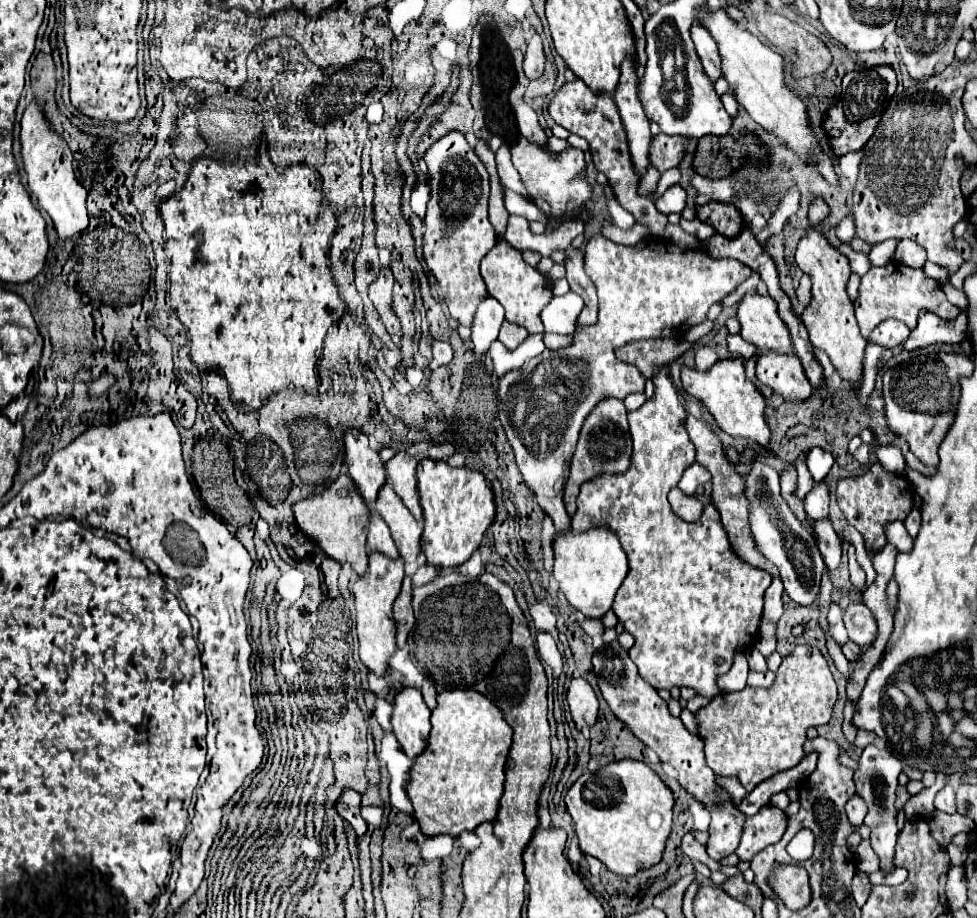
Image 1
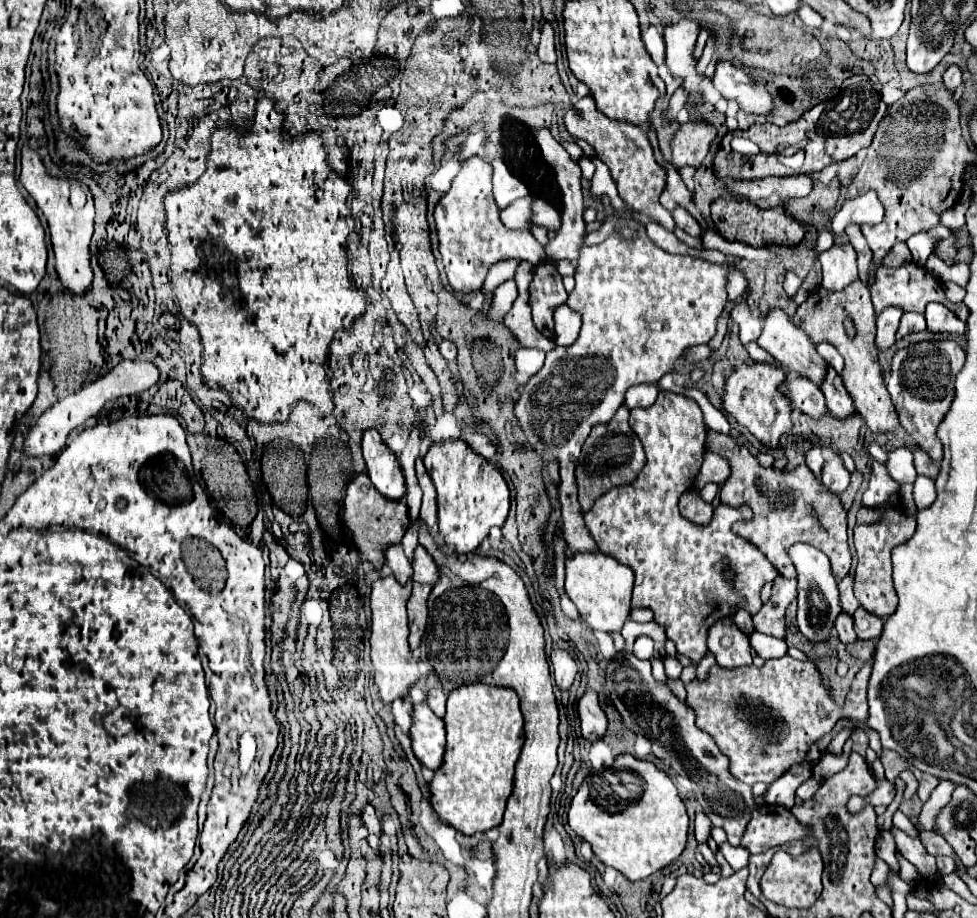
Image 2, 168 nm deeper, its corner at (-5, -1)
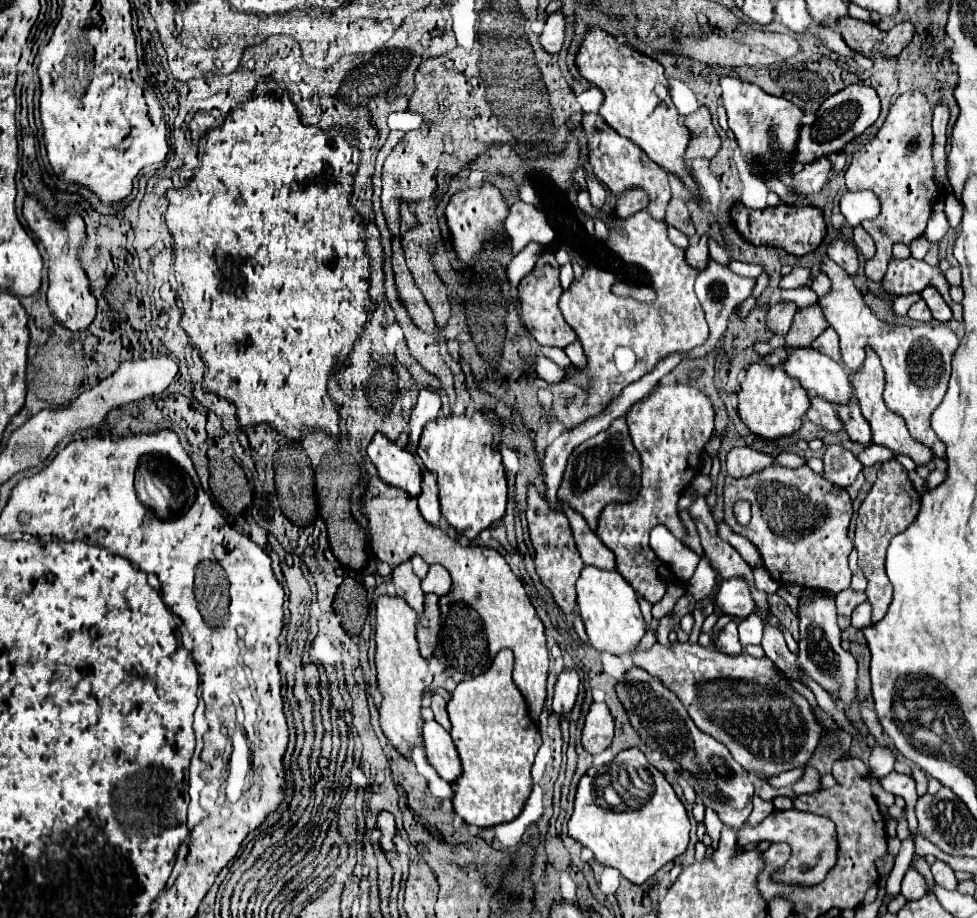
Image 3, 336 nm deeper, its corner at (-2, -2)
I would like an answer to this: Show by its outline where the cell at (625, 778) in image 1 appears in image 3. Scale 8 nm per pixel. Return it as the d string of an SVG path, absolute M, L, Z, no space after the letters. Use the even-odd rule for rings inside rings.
M638 748L621 751L615 757L614 763L625 768L627 782L619 784L615 776L607 778L605 768L589 768L577 788L573 816L569 818L569 836L587 846L603 866L613 866L633 884L643 884L661 866L685 852L690 840L691 824L687 810L677 798L671 784L655 766L649 764L645 754Z

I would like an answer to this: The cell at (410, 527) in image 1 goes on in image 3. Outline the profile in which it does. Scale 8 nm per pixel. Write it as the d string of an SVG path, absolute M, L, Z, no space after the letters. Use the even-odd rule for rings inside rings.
M433 564L429 568L427 578L423 580L423 592L425 594L433 592L437 596L445 596L445 594L449 594L449 590L451 590L451 574L443 566Z

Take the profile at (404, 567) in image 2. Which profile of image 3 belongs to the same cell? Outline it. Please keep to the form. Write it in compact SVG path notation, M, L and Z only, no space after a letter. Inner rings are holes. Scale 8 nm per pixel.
M407 560L407 562L399 564L391 576L393 576L397 596L401 596L417 614L421 614L425 592L421 590L421 580L419 580L419 576L415 576L411 562Z

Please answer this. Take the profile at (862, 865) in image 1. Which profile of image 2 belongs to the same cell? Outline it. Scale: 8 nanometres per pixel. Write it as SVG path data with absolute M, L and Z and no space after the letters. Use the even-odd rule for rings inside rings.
M876 857L876 865L874 865L874 871L872 871L872 885L874 887L886 883L886 867L888 865L880 857Z

